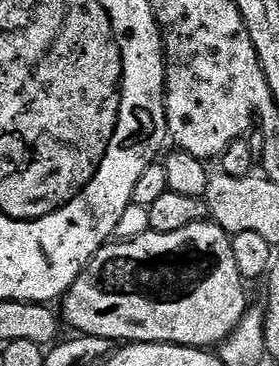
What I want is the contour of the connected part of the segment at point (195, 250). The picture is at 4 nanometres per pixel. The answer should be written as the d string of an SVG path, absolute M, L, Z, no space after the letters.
M210 219L208 221L200 221L199 223L191 223L191 227L183 227L180 231L167 231L166 233L150 231L141 233L138 237L117 239L112 243L102 245L101 250L85 264L85 270L81 272L79 279L75 279L73 286L65 292L63 298L65 317L63 313L63 321L68 328L69 325L73 328L72 332L74 334L87 337L102 337L114 343L146 341L147 343L186 345L192 349L208 350L210 347L220 346L221 342L227 340L239 327L242 319L244 319L247 308L245 288L247 288L247 282L245 278L239 275L239 267L235 263L235 251L233 250L230 234L226 233L223 227L219 227L216 221Z

